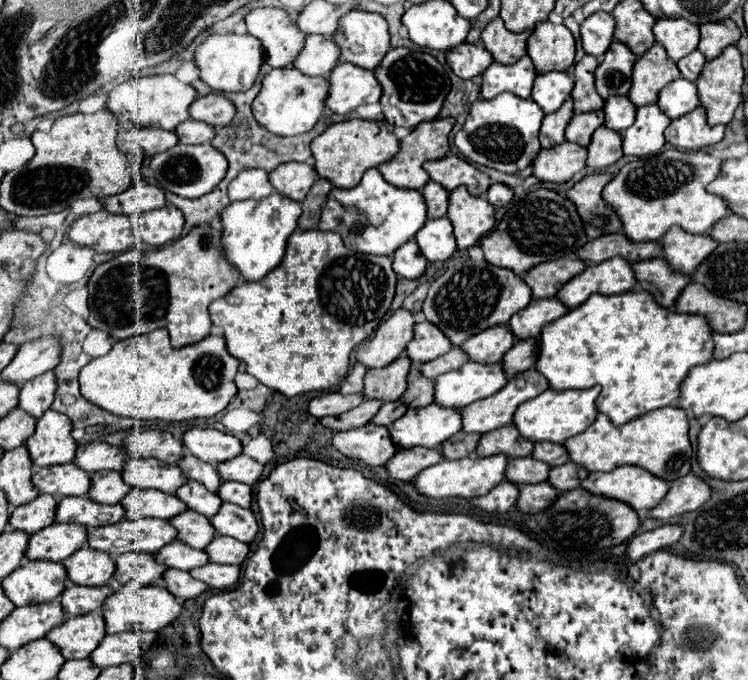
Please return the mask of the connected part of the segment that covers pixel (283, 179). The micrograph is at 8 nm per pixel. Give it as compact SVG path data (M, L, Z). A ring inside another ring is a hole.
M286 162L280 164L272 174L270 182L282 196L288 196L296 202L302 202L312 184L318 180L316 170L304 162Z

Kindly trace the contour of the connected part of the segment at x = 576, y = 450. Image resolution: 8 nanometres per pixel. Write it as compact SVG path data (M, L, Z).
M666 406L654 412L648 412L624 426L612 426L608 416L598 414L596 422L564 442L568 456L574 464L586 468L588 472L612 472L618 466L638 466L662 480L674 480L690 472L692 446L688 440L688 418L684 410Z

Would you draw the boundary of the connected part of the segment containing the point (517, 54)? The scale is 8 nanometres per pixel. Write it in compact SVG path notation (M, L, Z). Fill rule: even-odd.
M494 18L490 24L486 24L482 32L482 42L486 50L494 56L500 64L514 64L526 54L526 40L532 34L532 30L524 30L520 34L514 34L506 30L504 22L500 18Z

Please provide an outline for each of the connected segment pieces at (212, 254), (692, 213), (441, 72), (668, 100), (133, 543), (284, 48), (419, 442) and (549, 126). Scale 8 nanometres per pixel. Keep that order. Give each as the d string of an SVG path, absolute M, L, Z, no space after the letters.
M220 220L214 226L192 228L186 236L156 250L126 250L96 266L88 280L88 324L106 330L116 340L126 340L158 328L168 328L172 346L188 346L210 334L208 306L228 294L240 274L224 260Z
M670 148L656 156L626 162L620 168L620 172L606 184L606 188L602 190L602 198L604 198L604 202L608 202L608 206L614 208L614 212L618 212L620 222L624 224L624 234L632 242L660 240L660 236L664 236L664 232L670 226L680 226L682 230L686 230L690 234L708 234L712 224L716 224L718 220L722 220L724 216L730 214L726 202L720 196L706 192L706 184L712 182L714 176L718 176L720 164L722 164L722 160L712 158L708 152L702 152L702 150L696 150L696 152L684 150L682 152L682 150Z
M390 48L374 74L384 88L380 104L384 108L384 118L390 126L416 128L420 122L434 120L442 108L444 98L450 92L450 78L444 66L430 52L424 50Z
M678 78L668 86L664 86L658 96L658 106L666 112L668 118L680 118L692 112L694 108L698 108L698 104L700 98L698 98L696 84L684 78Z
M160 518L120 520L118 524L88 530L88 546L110 556L132 551L154 554L172 540L176 540L176 530Z
M280 8L250 10L250 14L246 16L246 26L248 34L262 40L266 62L272 68L292 66L306 40L306 34L294 26L290 14Z
M430 404L424 408L408 408L400 420L396 420L390 426L390 438L396 444L398 450L408 450L408 448L438 448L444 440L454 436L460 430L460 410L456 408L444 408L438 404Z
M568 98L560 110L556 110L544 118L542 128L540 128L542 148L552 148L566 140L564 130L568 126L568 122L572 120L572 116L574 116L574 106L572 106L572 98Z

